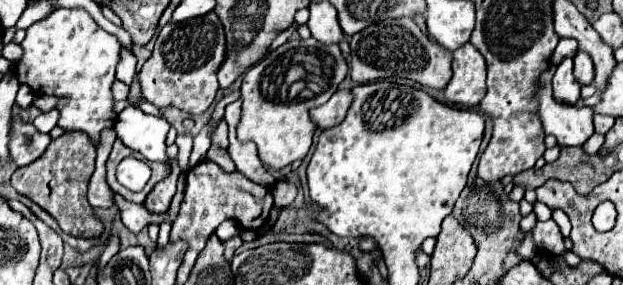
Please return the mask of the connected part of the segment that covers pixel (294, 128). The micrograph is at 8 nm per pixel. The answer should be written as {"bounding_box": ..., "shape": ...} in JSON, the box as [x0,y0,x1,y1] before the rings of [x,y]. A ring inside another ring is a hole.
{"bounding_box":[238,39,348,169],"shape":[[[290,39],[284,45],[280,45],[276,51],[272,51],[266,59],[262,59],[260,63],[256,63],[254,67],[248,69],[248,73],[242,79],[242,115],[240,115],[240,123],[238,123],[238,139],[240,141],[252,141],[258,147],[258,155],[262,159],[262,163],[266,167],[272,169],[282,169],[286,165],[292,165],[296,159],[304,159],[308,155],[308,149],[312,145],[312,137],[316,131],[316,125],[310,119],[310,109],[318,107],[322,103],[326,103],[334,91],[338,89],[338,85],[344,81],[344,77],[348,75],[348,65],[338,49],[338,45],[324,45],[316,39]],[[300,65],[306,69],[308,79],[310,75],[314,77],[314,91],[308,91],[304,81],[284,81],[286,73],[294,67]]]}

